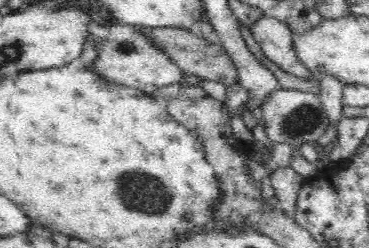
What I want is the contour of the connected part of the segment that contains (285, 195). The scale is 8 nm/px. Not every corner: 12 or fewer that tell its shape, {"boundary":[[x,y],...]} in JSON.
{"boundary":[[291,165],[269,176],[279,208],[294,216],[303,176]]}

